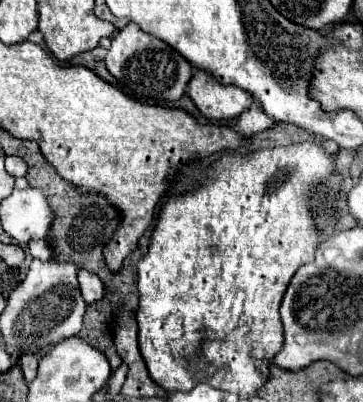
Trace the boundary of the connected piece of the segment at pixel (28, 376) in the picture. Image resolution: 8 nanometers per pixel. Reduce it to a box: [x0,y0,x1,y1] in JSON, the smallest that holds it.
[20,353,38,383]

